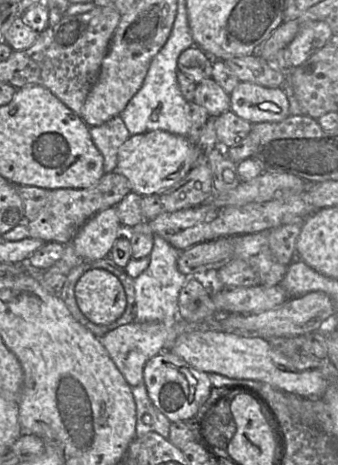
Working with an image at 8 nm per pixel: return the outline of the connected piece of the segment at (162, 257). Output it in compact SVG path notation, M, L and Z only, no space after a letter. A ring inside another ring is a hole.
M154 236L149 255L149 266L134 279L135 303L134 322L170 324L178 319L179 292L190 277L182 274L177 267L180 251L160 236Z

